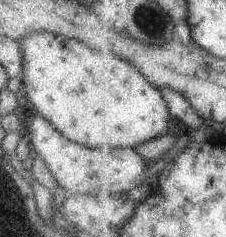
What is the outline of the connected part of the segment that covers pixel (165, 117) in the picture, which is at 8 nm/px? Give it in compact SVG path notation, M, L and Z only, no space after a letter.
M31 33L31 35L23 37L23 39L19 39L18 43L19 47L21 47L21 53L23 53L23 89L25 89L27 99L37 108L39 114L46 121L49 121L59 133L63 133L63 135L70 141L73 141L73 143L91 149L99 149L99 147L101 147L101 149L111 149L111 147L117 147L117 149L127 147L135 148L137 145L145 143L145 141L149 141L149 139L159 138L161 133L167 131L169 121L171 121L171 117L174 117L173 113L171 113L171 109L169 109L169 105L167 105L169 101L165 101L161 89L153 85L152 82L149 82L144 73L138 67L135 67L133 63L129 63L129 61L117 57L115 53L97 53L96 50L90 49L85 43L77 39L67 39L67 37L53 33Z

